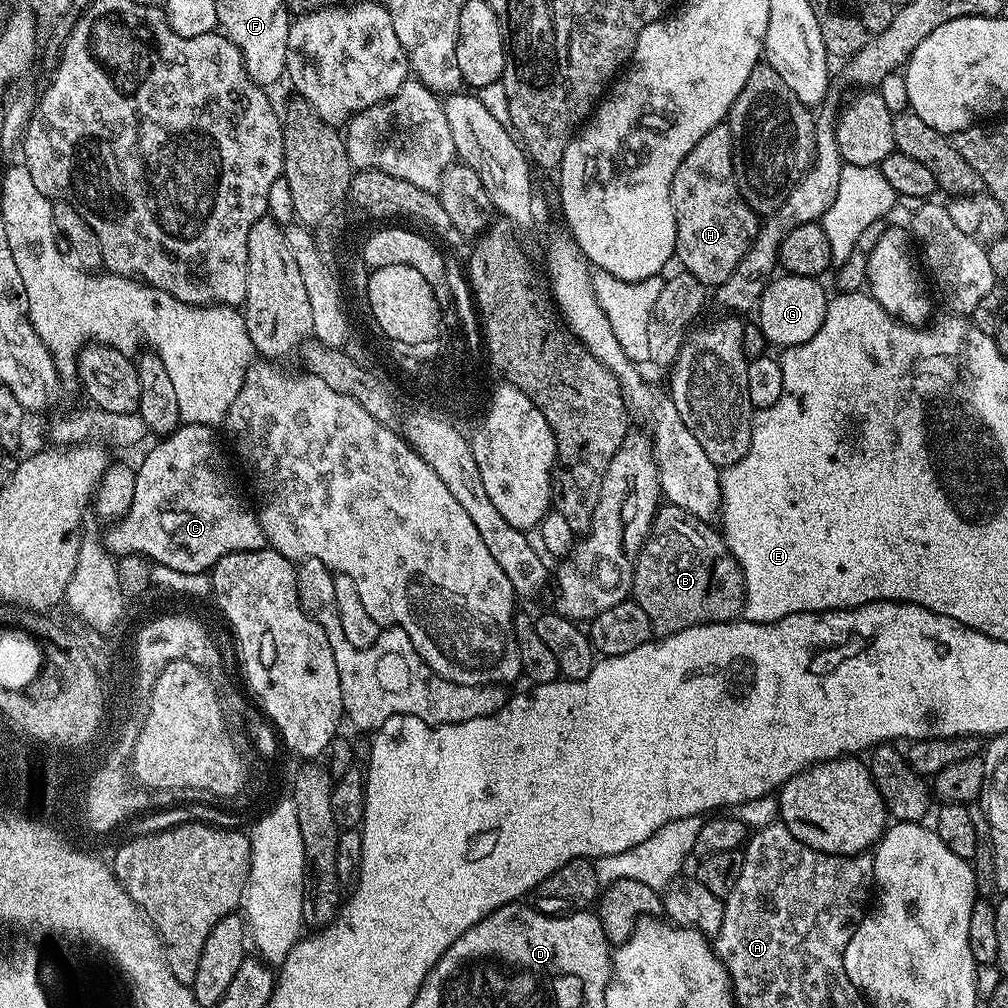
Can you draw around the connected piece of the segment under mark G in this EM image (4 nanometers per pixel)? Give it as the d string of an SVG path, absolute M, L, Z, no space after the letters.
M788 273L779 275L770 280L766 290L763 292L759 303L756 307L756 323L763 332L764 339L767 343L778 345L778 348L792 347L800 345L802 342L809 341L810 338L818 332L822 321L826 316L828 309L829 295L826 294L822 283L817 277L804 275L790 275Z

